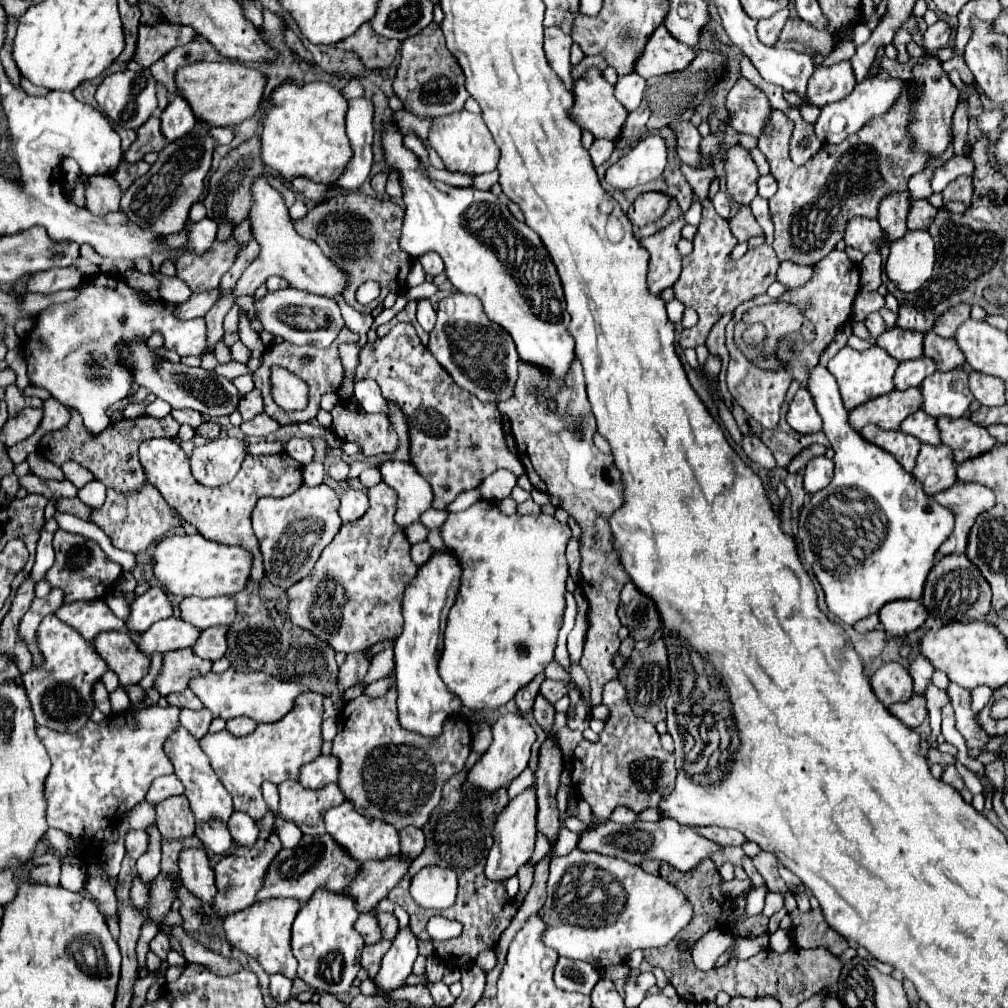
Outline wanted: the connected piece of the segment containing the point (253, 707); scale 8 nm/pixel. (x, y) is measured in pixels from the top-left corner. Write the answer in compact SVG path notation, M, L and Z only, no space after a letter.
M229 668L227 672L221 672L221 674L209 672L207 676L199 676L189 684L189 688L203 702L203 706L209 708L209 712L215 718L231 720L235 716L247 716L247 718L255 720L257 724L261 724L261 722L269 724L269 722L281 720L291 710L295 696L299 692L307 690L299 684L285 682L267 672L239 672L233 668Z

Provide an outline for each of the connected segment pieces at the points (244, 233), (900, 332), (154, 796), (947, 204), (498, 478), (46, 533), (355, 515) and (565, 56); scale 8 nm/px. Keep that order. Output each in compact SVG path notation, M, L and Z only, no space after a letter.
M245 218L243 222L237 224L237 228L233 230L233 236L235 236L239 242L247 244L247 240L251 238L251 224L249 224L249 218Z
M893 326L885 330L877 340L877 346L887 350L895 360L915 360L923 356L923 334L915 330L905 330L899 326Z
M167 774L167 776L159 776L159 778L153 780L145 800L149 804L159 804L161 800L165 800L169 796L175 796L175 794L183 794L183 792L185 792L183 782L175 774Z
M959 176L957 180L953 180L951 184L945 186L945 190L943 190L943 208L947 212L963 214L971 204L971 196L973 196L971 178Z
M507 470L493 472L479 486L481 498L489 500L489 502L499 502L511 494L515 484L517 484L517 476L513 472L507 472Z
M51 518L45 522L43 530L41 530L41 538L37 542L37 558L35 558L35 566L31 570L31 578L33 582L41 582L45 578L45 574L49 572L49 568L53 566L53 546L51 546L51 540L53 540L53 534L57 530L57 522Z
M347 490L341 496L341 508L339 508L339 516L343 522L353 522L359 520L363 516L363 512L367 512L369 506L369 498L365 492L361 490Z
M545 28L545 56L549 66L555 70L555 74L563 80L565 88L573 92L573 78L571 78L571 64L569 64L569 48L573 40L569 34L565 34L561 28Z

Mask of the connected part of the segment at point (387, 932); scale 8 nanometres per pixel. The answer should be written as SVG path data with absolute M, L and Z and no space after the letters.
M377 912L375 916L377 916L377 920L379 920L379 926L381 926L383 938L385 938L385 940L393 940L393 938L395 938L395 934L399 932L397 918L395 918L395 916L391 916L391 914L385 914L385 912Z

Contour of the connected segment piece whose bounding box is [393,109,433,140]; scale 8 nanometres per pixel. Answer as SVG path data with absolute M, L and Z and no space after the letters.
M405 109L394 112L393 119L404 134L406 131L417 132L419 136L423 136L423 140L427 138L427 132L433 126L433 120L419 120L419 118L415 118L415 115Z

